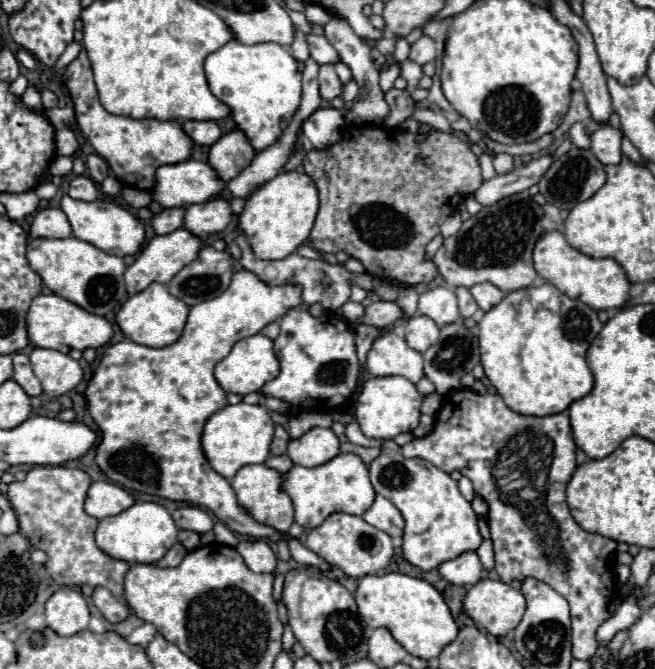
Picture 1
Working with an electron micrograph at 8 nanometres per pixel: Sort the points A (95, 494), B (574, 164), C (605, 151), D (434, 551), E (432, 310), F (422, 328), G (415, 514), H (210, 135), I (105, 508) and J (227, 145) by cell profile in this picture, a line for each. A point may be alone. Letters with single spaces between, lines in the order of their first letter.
A I
B
C
D G
E
F
H
J

